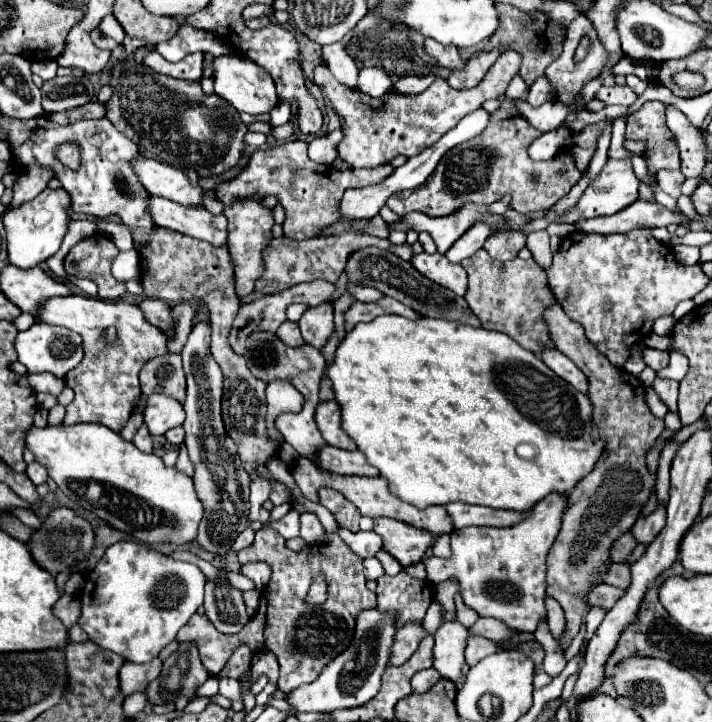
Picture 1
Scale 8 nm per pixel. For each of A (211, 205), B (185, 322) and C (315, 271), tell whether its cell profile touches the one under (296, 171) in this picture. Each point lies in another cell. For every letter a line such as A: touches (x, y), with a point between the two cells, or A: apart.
A: touches (217, 198)
B: apart
C: touches (301, 239)

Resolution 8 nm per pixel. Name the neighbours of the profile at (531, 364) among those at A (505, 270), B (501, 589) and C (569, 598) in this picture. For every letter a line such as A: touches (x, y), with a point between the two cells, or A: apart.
A: touches (511, 338)
B: touches (545, 497)
C: touches (600, 437)

